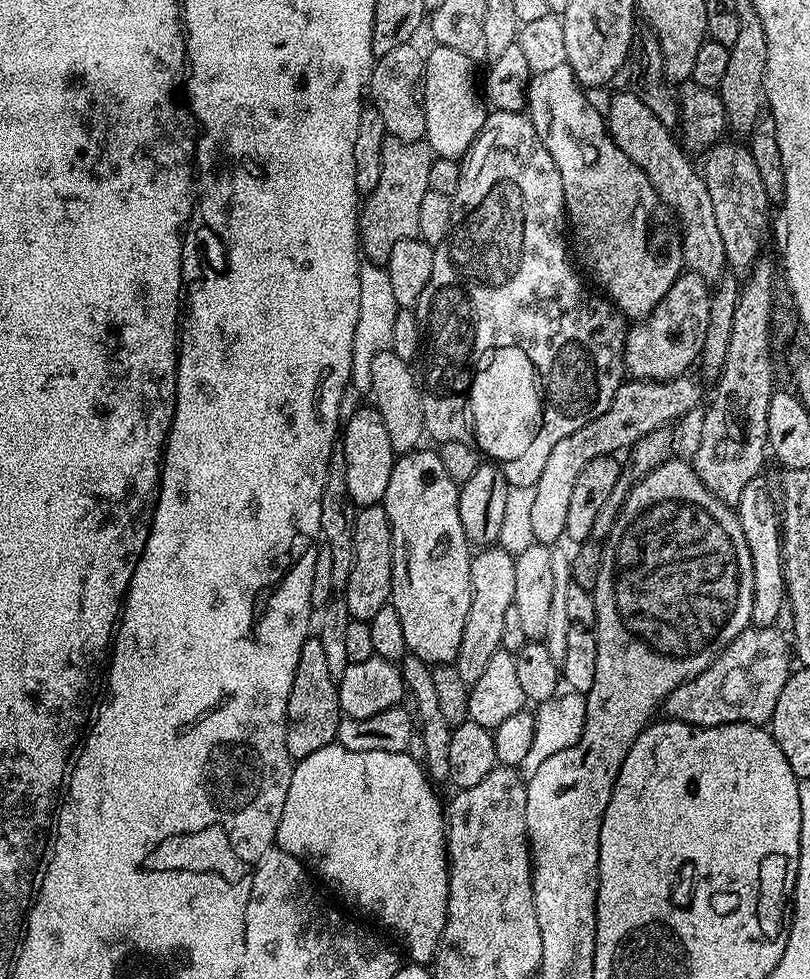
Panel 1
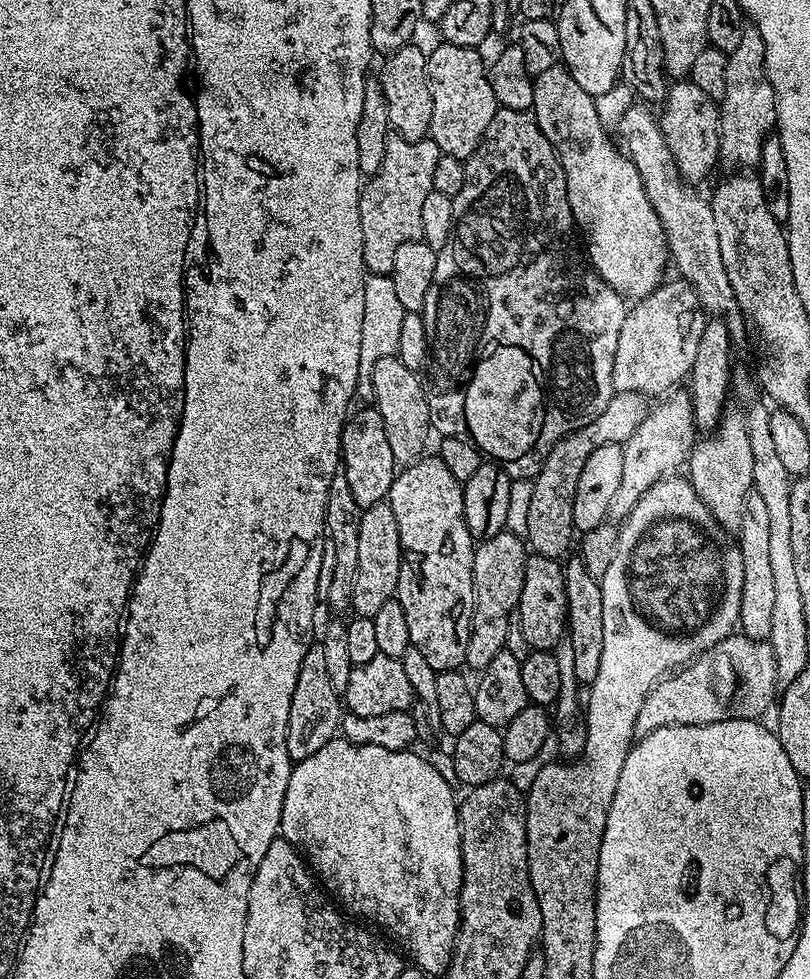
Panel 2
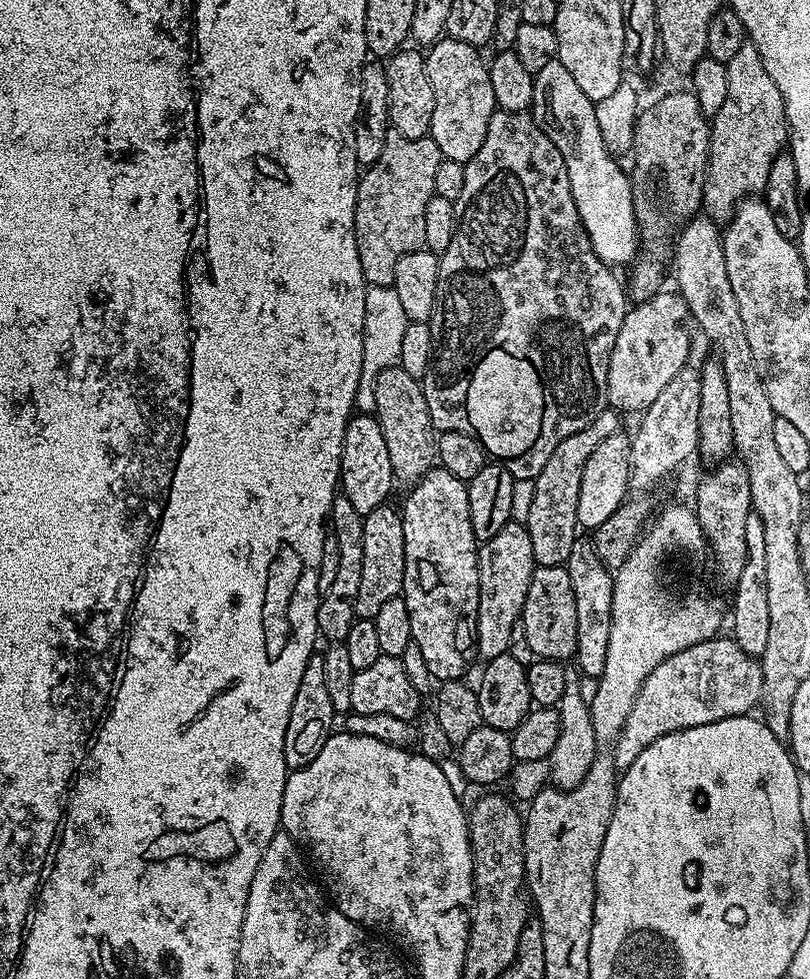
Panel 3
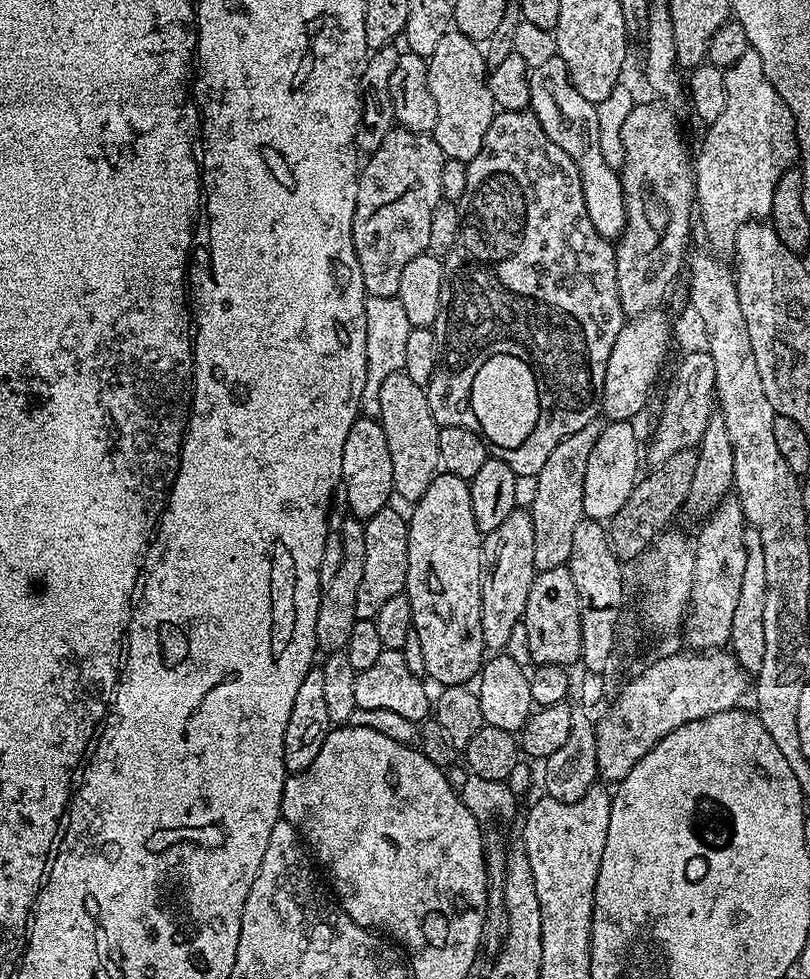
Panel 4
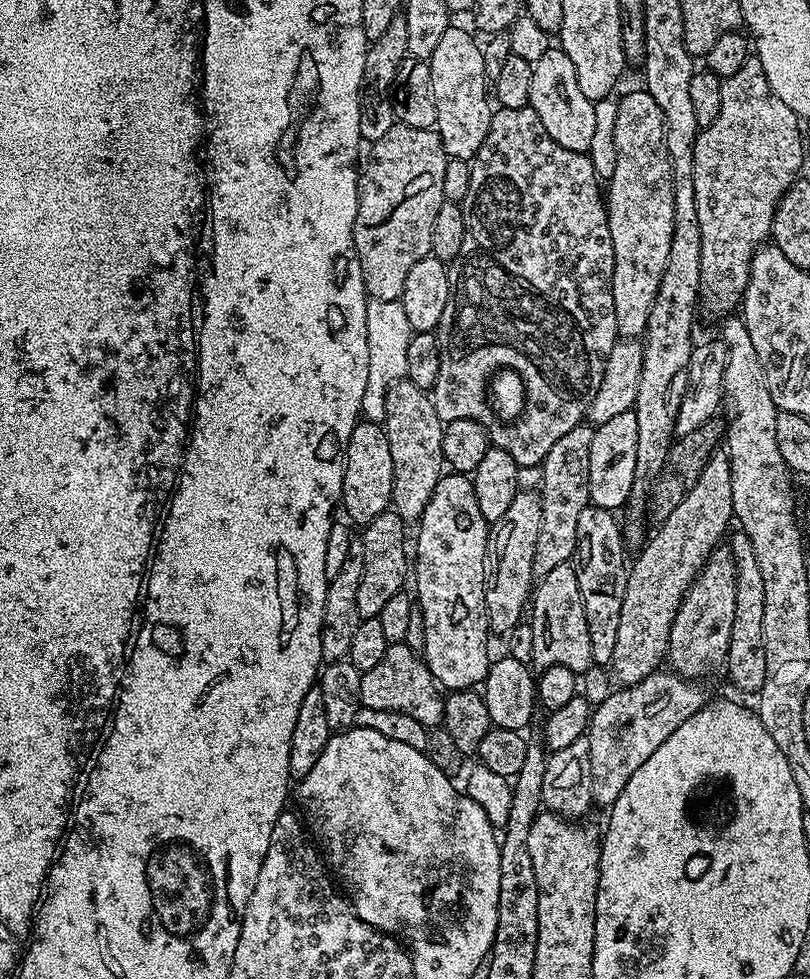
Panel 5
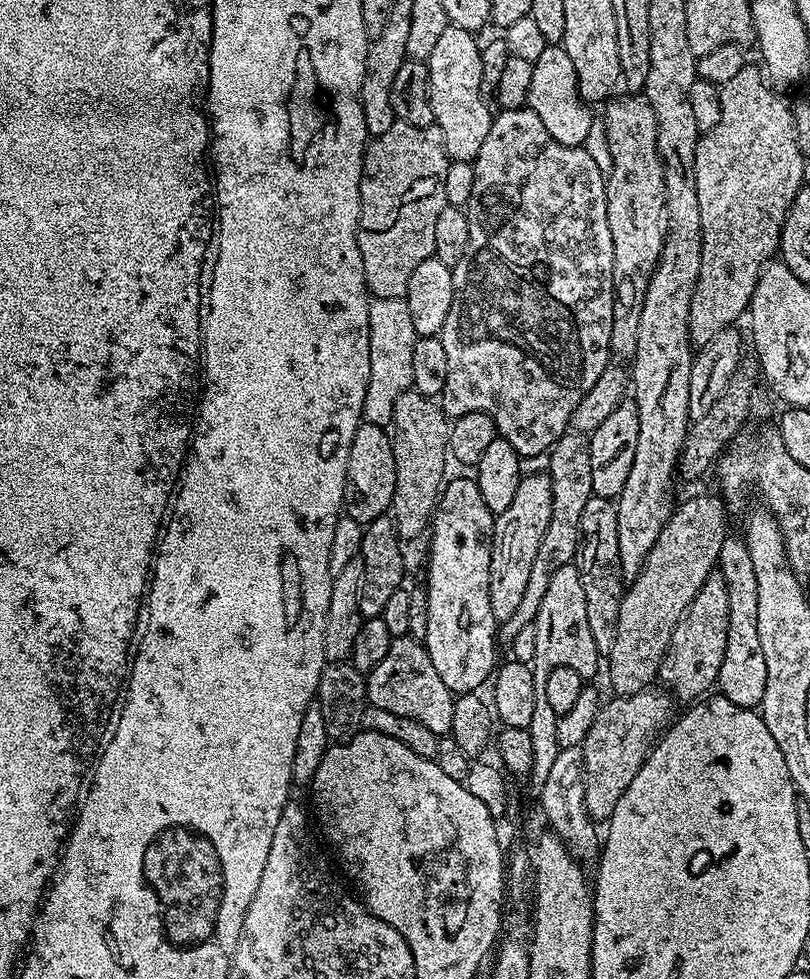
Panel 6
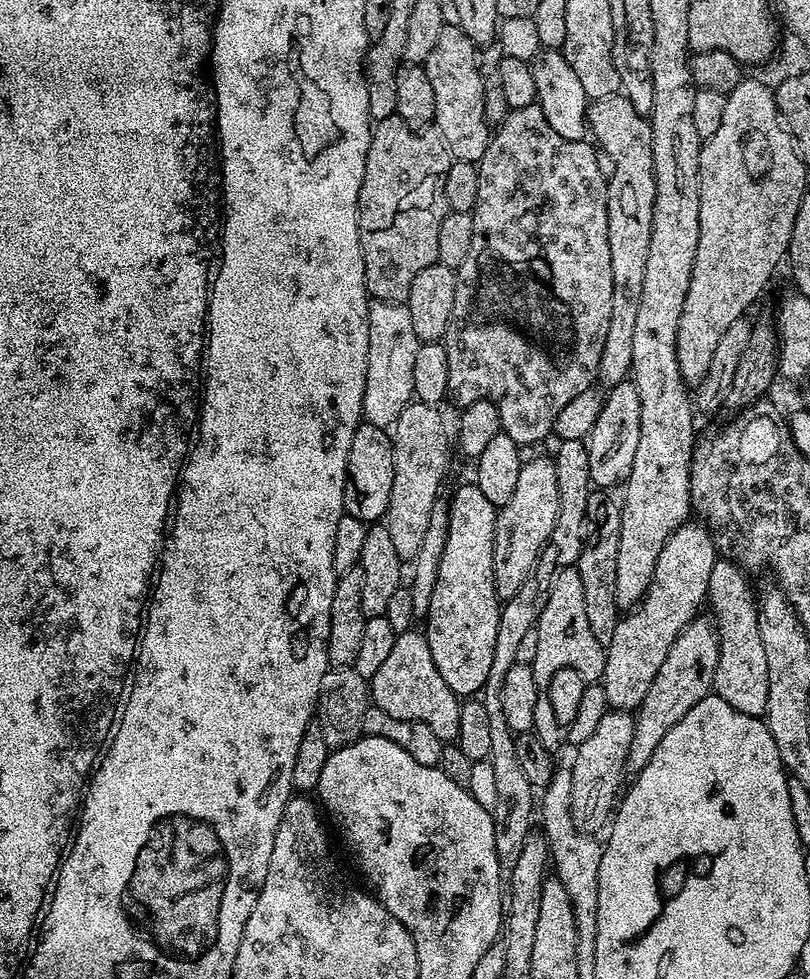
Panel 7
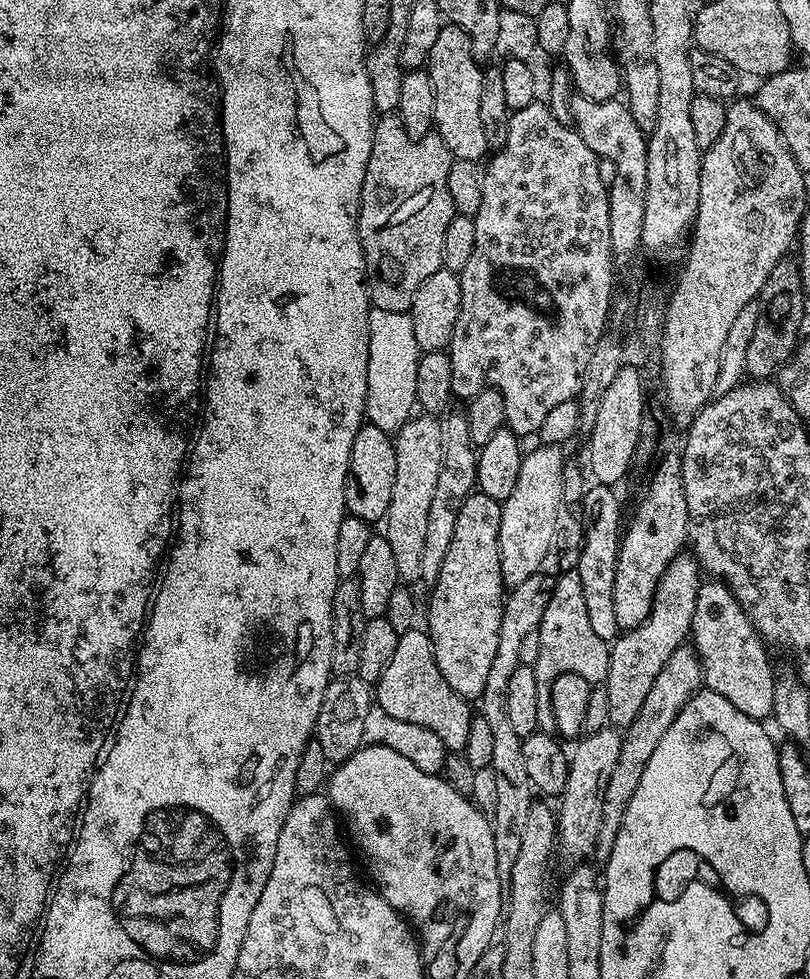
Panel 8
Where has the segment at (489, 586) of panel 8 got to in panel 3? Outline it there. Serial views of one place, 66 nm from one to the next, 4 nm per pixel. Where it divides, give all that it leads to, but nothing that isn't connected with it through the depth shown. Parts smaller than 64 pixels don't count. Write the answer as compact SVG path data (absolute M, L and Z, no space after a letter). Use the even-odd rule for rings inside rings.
M433 467L425 476L421 476L415 484L411 485L408 497L404 500L404 508L400 512L402 518L402 534L406 542L406 566L404 567L404 591L402 597L406 608L409 610L411 643L422 650L422 658L426 662L426 670L430 670L433 681L443 682L445 680L459 680L465 674L468 663L474 660L474 649L476 646L476 619L478 618L478 541L474 530L470 526L470 498L468 497L468 486L465 481L454 478L445 468Z

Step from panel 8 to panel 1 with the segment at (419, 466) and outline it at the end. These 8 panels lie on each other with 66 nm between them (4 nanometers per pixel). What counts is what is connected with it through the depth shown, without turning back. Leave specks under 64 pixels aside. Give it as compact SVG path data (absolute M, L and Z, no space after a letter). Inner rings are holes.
M391 350L378 354L370 365L371 403L382 414L382 422L386 422L386 434L390 434L390 446L393 453L403 454L421 447L420 439L425 439L424 411L420 394L421 385L418 376L412 373L413 365L409 361L398 358Z

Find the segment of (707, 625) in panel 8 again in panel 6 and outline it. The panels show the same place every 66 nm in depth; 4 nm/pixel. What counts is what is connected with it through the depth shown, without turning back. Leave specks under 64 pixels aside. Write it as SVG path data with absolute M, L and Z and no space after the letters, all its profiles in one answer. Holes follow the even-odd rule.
M739 535L724 537L718 575L726 582L726 594L730 598L726 658L722 658L722 670L716 679L718 692L734 702L734 706L755 709L762 702L762 694L766 694L766 657L762 655L762 642L758 639L758 582L754 562L746 542Z

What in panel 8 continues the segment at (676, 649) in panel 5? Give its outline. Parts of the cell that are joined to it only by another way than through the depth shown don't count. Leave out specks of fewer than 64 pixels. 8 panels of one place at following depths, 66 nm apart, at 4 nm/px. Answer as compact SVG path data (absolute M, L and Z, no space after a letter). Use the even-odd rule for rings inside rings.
M685 646L674 650L670 662L658 670L658 678L654 678L654 686L650 686L650 694L646 694L646 702L642 702L642 710L638 710L638 718L623 729L620 738L618 763L610 774L610 783L606 786L606 794L602 798L602 824L598 826L595 859L606 862L610 858L610 850L614 850L614 838L618 838L618 830L622 826L622 818L626 814L626 806L630 806L630 798L634 798L634 790L638 790L638 782L642 782L642 774L654 755L658 742L662 742L666 730L674 726L674 718L686 706L694 693L701 691L704 683L704 668L700 665L700 656L695 647Z

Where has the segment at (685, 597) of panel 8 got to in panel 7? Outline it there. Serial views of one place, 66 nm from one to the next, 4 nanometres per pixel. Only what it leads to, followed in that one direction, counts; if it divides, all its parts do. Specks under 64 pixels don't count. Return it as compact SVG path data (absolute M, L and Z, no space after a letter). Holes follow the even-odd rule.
M685 522L662 546L662 554L658 554L658 562L654 566L654 578L650 578L650 586L640 603L627 614L621 615L614 626L614 638L606 646L604 654L604 674L602 683L606 690L609 709L618 712L632 712L640 707L646 698L646 690L650 690L650 682L658 675L666 654L670 654L670 646L674 646L674 638L689 622L696 619L701 611L700 603L705 603L710 586L710 570L714 570L714 562L718 559L716 541L703 523Z

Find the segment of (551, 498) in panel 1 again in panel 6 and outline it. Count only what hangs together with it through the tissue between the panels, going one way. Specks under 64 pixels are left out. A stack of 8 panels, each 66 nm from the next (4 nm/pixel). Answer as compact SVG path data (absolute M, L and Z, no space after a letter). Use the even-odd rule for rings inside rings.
M567 431L556 439L548 452L550 466L548 477L552 487L552 509L550 510L550 526L546 526L546 534L542 534L542 546L538 546L538 554L534 558L534 566L530 566L530 579L526 582L526 590L522 594L522 603L518 610L510 614L510 618L502 621L498 628L498 640L501 645L510 646L522 626L533 623L542 606L542 598L546 595L546 586L550 586L550 578L554 578L554 570L564 564L571 564L577 559L580 546L580 523L582 509L592 496L592 475L590 474L589 437L583 432Z

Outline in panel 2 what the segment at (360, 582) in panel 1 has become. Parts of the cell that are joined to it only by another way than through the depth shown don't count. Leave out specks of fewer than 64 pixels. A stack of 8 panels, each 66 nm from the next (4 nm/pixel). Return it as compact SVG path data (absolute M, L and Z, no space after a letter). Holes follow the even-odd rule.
M381 502L363 509L360 513L358 526L358 570L354 574L354 590L352 591L351 611L356 616L371 618L386 602L394 599L398 586L400 573L400 535L398 534L398 521L394 518L394 510L386 502Z

